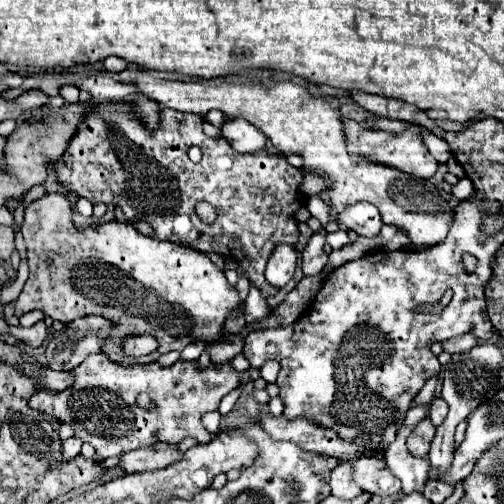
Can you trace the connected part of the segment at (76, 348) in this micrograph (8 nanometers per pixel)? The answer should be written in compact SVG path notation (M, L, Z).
M85 316L77 318L65 330L55 332L51 342L47 344L47 366L51 370L73 370L77 368L89 354L101 352L103 340L99 334L107 334L111 328L109 320L101 316Z

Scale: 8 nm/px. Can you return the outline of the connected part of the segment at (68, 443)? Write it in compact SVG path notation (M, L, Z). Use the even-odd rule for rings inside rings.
M69 438L69 440L65 440L63 442L63 454L67 456L67 458L73 458L75 454L79 454L81 452L81 446L83 446L83 440L79 440L79 438Z

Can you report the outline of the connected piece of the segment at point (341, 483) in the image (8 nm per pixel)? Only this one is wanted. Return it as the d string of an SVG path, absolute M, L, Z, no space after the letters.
M339 462L331 472L331 494L351 500L359 496L363 490L351 480L351 462Z

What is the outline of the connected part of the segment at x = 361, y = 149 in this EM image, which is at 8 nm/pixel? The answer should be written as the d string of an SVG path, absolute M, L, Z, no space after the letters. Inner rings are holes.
M341 116L343 120L343 132L347 136L347 152L351 152L351 158L355 162L359 160L371 160L375 164L387 164L391 168L397 168L401 172L407 172L417 178L431 178L437 170L437 160L429 154L427 146L423 146L423 128L415 124L407 124L407 128L401 134L391 134L383 130L365 130L355 120Z

